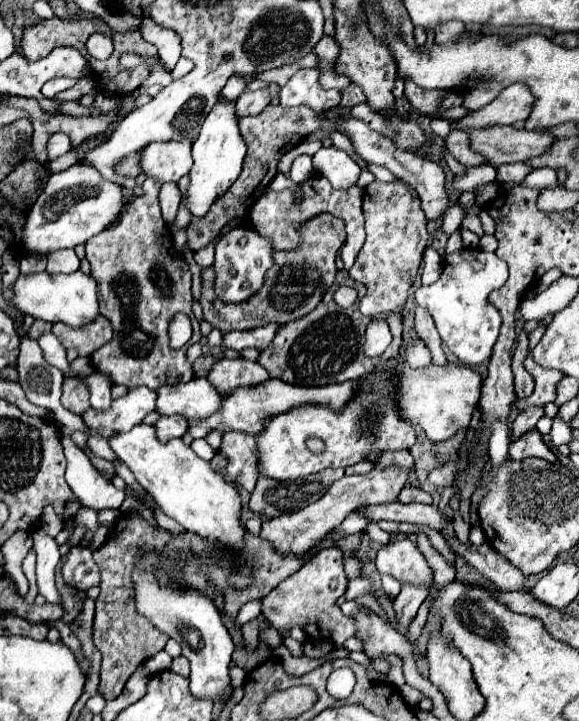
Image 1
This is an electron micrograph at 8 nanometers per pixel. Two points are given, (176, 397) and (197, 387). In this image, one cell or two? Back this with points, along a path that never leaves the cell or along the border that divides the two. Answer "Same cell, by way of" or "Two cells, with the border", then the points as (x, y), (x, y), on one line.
Same cell, by way of (187, 394)

